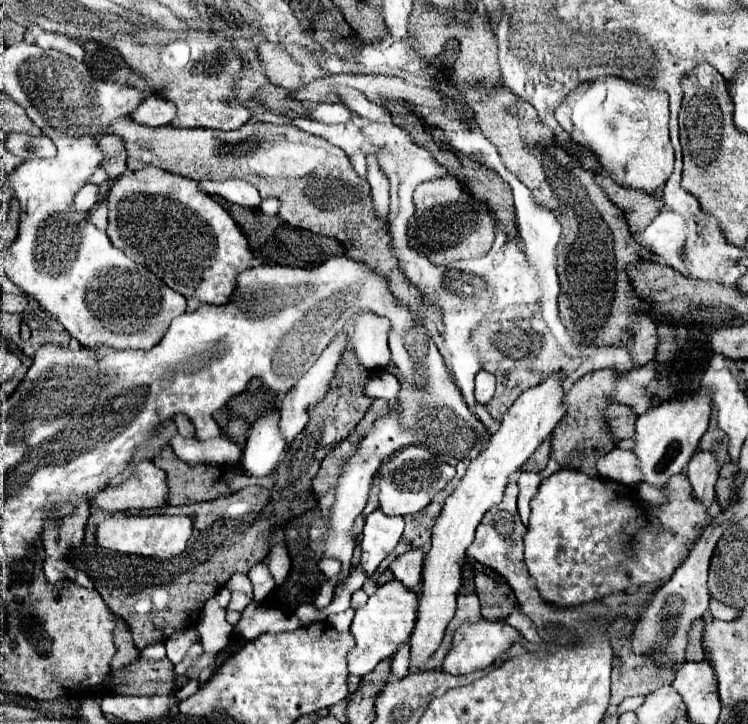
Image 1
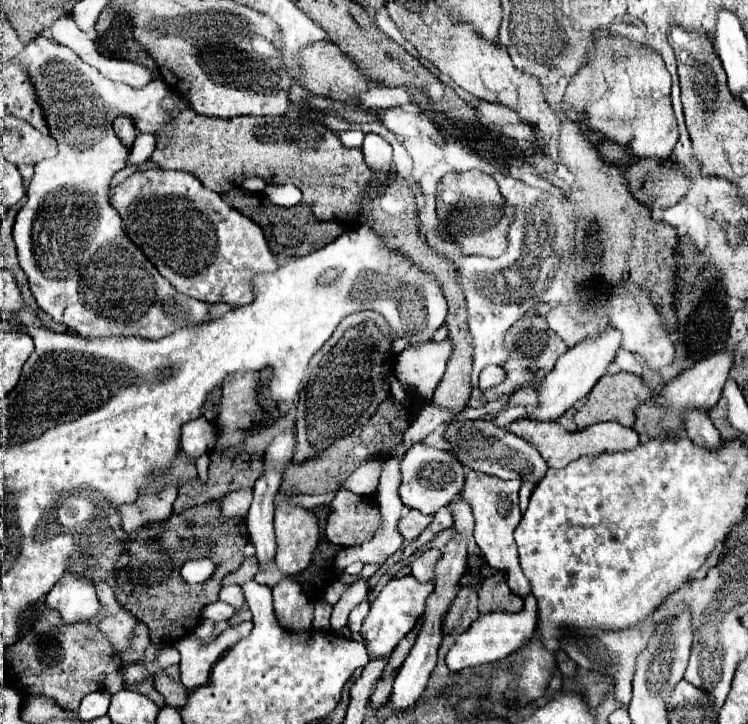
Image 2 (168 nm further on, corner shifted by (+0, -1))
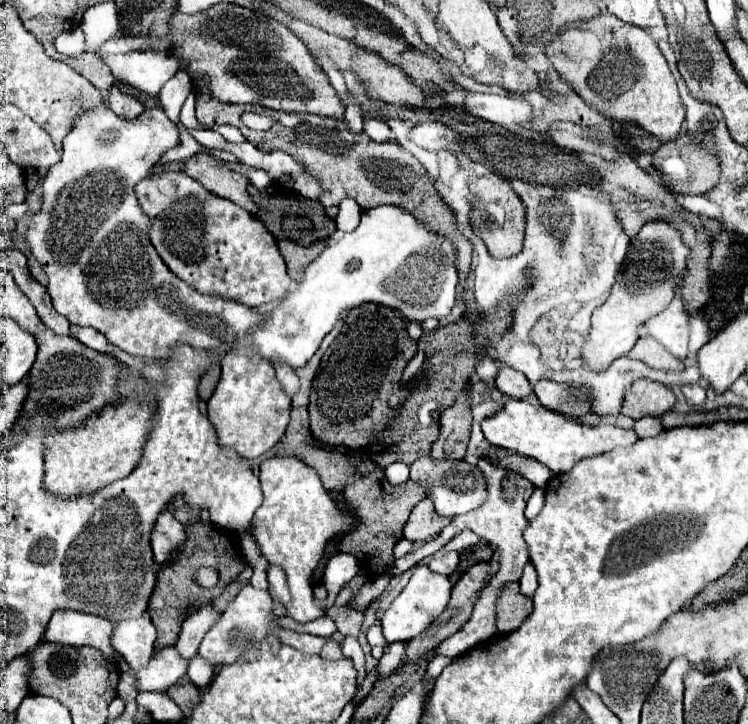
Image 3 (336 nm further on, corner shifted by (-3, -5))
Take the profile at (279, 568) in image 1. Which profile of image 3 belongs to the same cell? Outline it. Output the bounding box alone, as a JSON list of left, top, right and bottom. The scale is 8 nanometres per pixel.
[247,456,355,622]

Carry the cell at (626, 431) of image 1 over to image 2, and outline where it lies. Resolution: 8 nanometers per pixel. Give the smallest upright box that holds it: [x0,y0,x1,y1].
[632,404,662,438]

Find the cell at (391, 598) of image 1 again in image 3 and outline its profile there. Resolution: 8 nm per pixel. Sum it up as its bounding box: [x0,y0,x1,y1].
[381,564,451,642]

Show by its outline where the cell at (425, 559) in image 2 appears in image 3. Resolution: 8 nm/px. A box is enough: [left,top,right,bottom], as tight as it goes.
[427,552,459,576]

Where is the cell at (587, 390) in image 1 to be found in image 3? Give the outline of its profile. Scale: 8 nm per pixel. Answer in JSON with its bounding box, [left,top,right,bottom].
[623,380,675,420]

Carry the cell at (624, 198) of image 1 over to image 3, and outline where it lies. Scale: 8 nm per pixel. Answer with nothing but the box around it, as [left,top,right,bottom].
[653,134,721,194]

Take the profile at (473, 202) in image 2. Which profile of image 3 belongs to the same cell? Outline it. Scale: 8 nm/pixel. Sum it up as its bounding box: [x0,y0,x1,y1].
[471,174,525,258]

